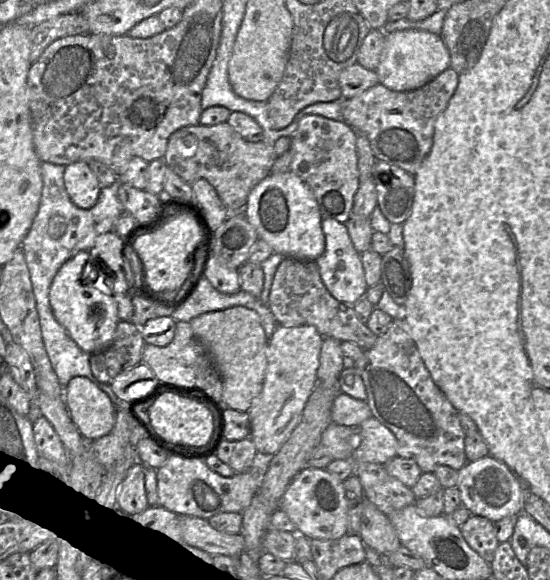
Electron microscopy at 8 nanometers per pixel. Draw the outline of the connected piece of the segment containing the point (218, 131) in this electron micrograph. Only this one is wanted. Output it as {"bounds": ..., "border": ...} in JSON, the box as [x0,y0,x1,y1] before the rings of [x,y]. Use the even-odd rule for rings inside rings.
{"bounds":[164,121,277,209],"border":[[[227,121],[216,125],[198,124],[180,128],[170,136],[164,155],[167,166],[186,183],[206,179],[229,209],[245,208],[250,191],[270,174],[277,157],[274,145],[262,140],[245,140]]]}

